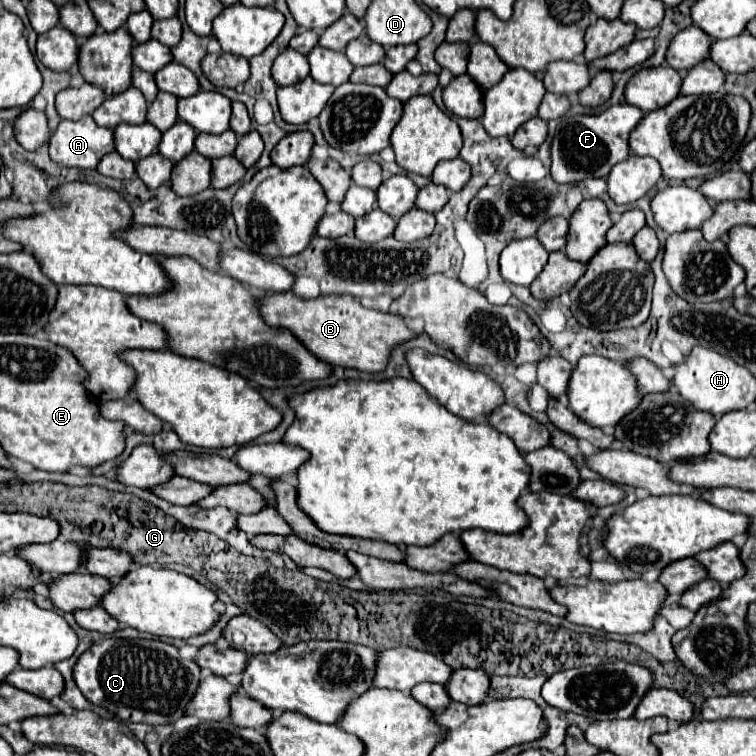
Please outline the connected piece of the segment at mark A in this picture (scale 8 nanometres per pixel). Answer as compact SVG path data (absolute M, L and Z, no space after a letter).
M86 115L80 121L62 119L50 137L50 157L58 165L96 169L100 159L114 151L114 133Z

